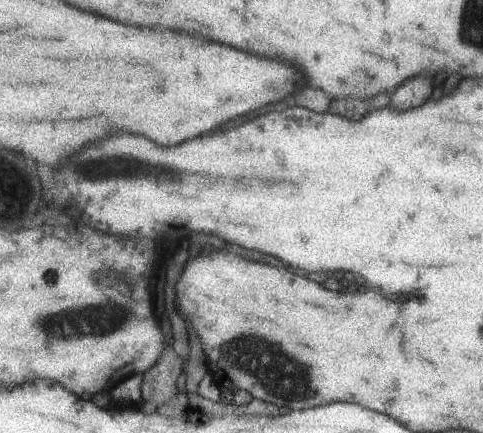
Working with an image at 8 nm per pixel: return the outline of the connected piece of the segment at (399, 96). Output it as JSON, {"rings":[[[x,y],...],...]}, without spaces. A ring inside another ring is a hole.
{"rings":[[[419,74],[419,76],[409,78],[395,90],[391,104],[395,104],[395,108],[403,108],[403,110],[425,104],[427,98],[433,96],[433,80],[435,80],[433,74]]]}

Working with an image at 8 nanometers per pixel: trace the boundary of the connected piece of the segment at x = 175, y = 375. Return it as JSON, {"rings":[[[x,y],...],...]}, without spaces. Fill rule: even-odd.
{"rings":[[[169,346],[167,352],[163,354],[163,360],[155,368],[151,368],[151,372],[145,374],[144,400],[153,402],[157,407],[171,402],[181,391],[181,386],[177,384],[181,372],[183,372],[183,360],[173,350],[173,346]]]}

